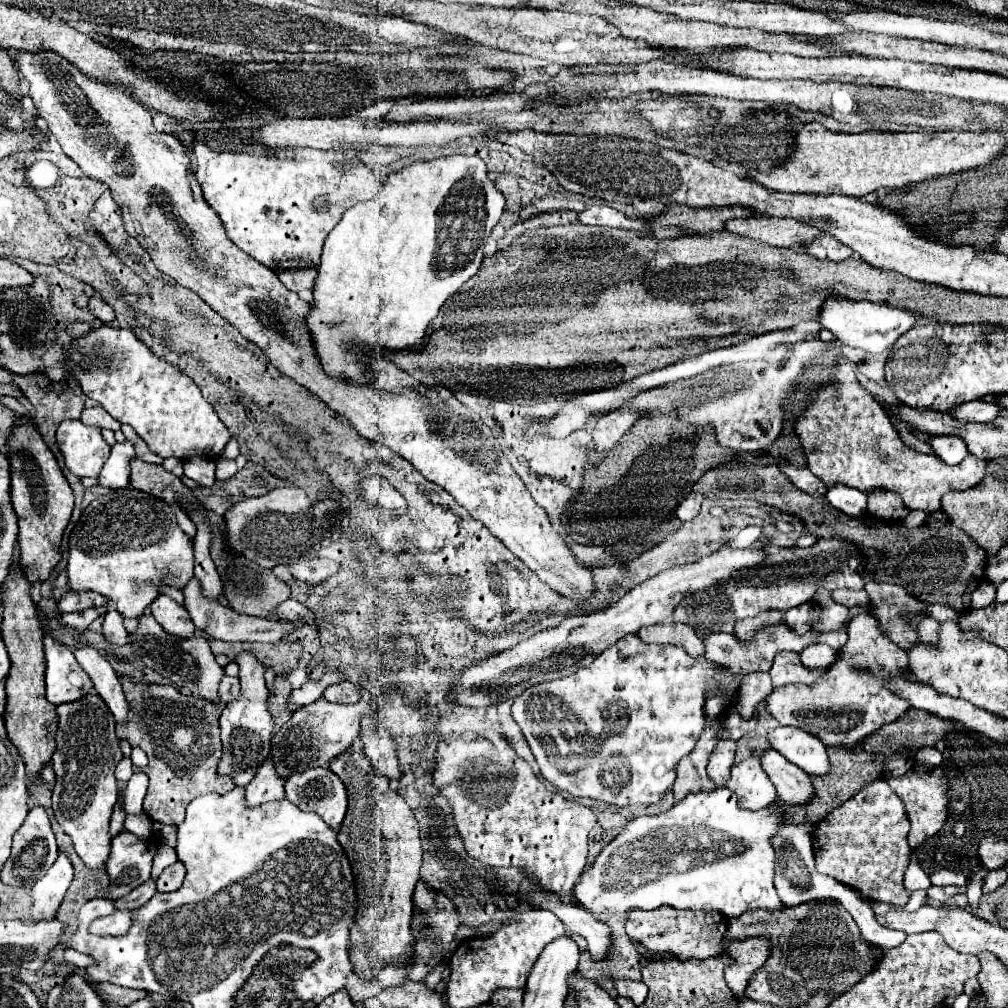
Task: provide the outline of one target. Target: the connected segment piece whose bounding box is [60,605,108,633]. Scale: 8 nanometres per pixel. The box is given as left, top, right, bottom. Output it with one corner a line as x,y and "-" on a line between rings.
102,605
102,607
90,607
88,611
80,611
80,613
64,613
60,621
62,621
68,629
72,629
74,633
82,633
82,631
88,629
88,625
90,625
94,619
98,619
98,617
104,615
106,611
108,611
106,605

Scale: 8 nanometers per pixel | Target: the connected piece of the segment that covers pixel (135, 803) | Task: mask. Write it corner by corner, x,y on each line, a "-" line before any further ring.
138,771
130,777
126,789
124,789
124,811
126,813
142,813
142,799
146,795
149,779
146,773

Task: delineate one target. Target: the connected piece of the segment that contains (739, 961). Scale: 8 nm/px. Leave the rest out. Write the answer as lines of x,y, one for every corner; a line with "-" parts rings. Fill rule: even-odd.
766,939
740,941
728,947
728,955
734,959
734,963
728,965
724,973
726,973
726,983
734,995
744,995
748,979
768,959
768,947
770,943

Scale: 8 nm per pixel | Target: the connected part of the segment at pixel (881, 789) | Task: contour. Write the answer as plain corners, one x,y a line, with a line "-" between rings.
880,779
870,783
842,807
828,813
814,829
816,871
860,891
860,897
868,903
905,906
911,892
904,887
904,871
913,851
908,845
908,831
908,815
898,795
888,787
888,781

